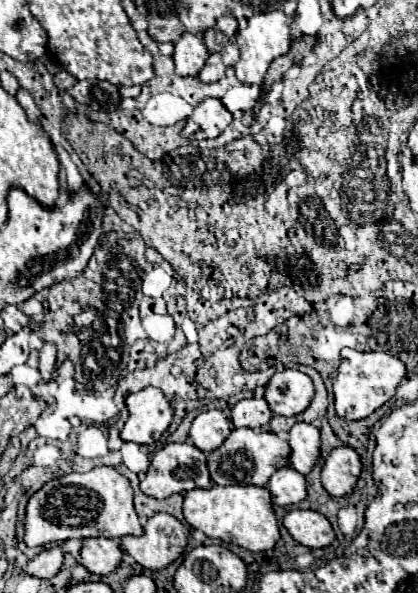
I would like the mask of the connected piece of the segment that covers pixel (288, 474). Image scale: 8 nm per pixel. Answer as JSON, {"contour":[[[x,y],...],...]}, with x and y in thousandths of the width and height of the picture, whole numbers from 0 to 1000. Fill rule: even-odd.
{"contour":[[[699,789],[660,793],[646,803],[646,813],[636,823],[651,833],[656,853],[694,853],[732,840],[732,809],[722,799],[713,799]]]}

